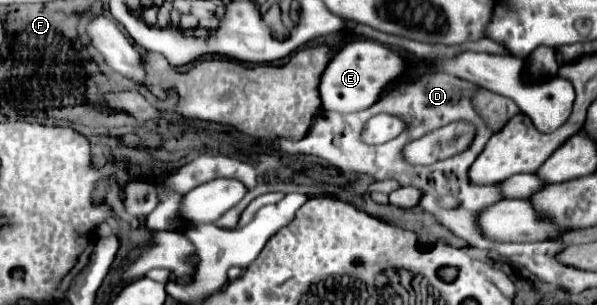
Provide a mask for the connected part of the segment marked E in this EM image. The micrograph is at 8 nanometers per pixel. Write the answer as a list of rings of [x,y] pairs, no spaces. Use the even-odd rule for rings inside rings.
[[[353,40],[329,60],[325,74],[321,74],[319,82],[321,104],[325,110],[335,110],[335,112],[365,110],[373,102],[377,102],[383,88],[393,80],[397,80],[403,72],[405,72],[405,62],[397,52],[373,40]]]

